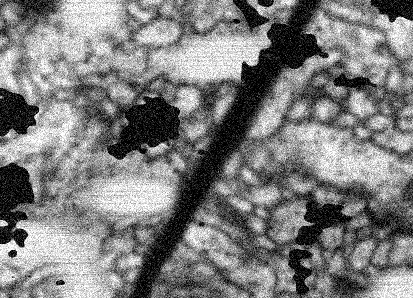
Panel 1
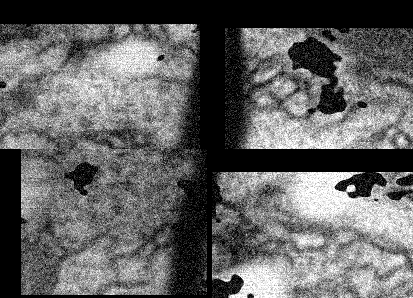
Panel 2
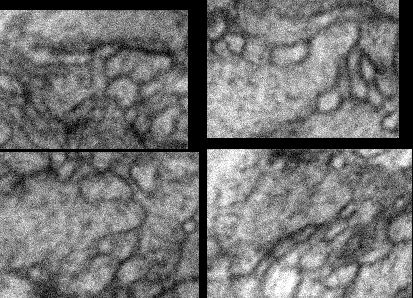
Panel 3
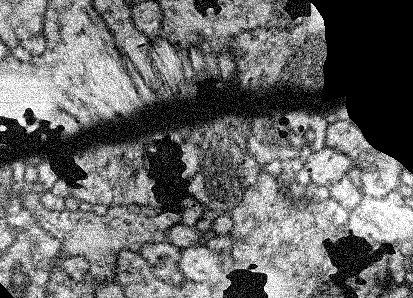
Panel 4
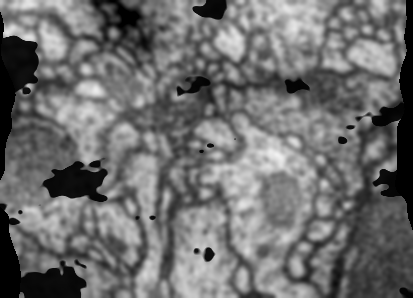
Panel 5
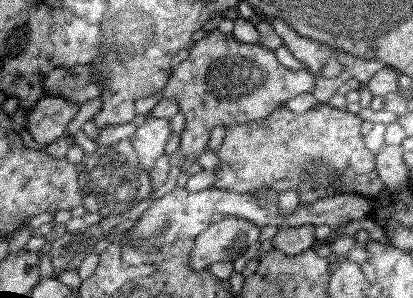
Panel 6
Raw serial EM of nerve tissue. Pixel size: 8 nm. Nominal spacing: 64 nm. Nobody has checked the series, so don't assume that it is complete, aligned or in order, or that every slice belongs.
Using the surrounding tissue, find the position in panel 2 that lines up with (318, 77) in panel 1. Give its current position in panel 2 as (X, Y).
(366, 138)

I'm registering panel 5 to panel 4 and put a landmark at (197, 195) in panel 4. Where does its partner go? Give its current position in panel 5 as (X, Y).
(212, 103)

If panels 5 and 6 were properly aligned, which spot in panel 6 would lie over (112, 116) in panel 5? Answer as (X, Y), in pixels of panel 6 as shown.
(115, 249)

